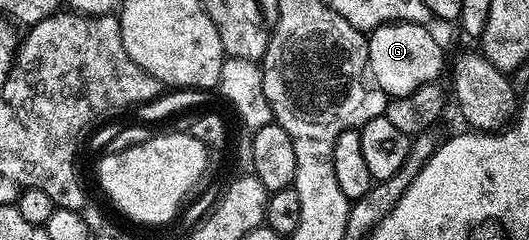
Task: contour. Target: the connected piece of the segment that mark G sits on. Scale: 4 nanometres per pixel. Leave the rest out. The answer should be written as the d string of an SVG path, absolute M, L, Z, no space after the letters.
M389 22L370 31L368 70L375 83L391 98L409 96L430 82L439 82L443 70L443 50L439 42L427 31L426 25L417 22Z

